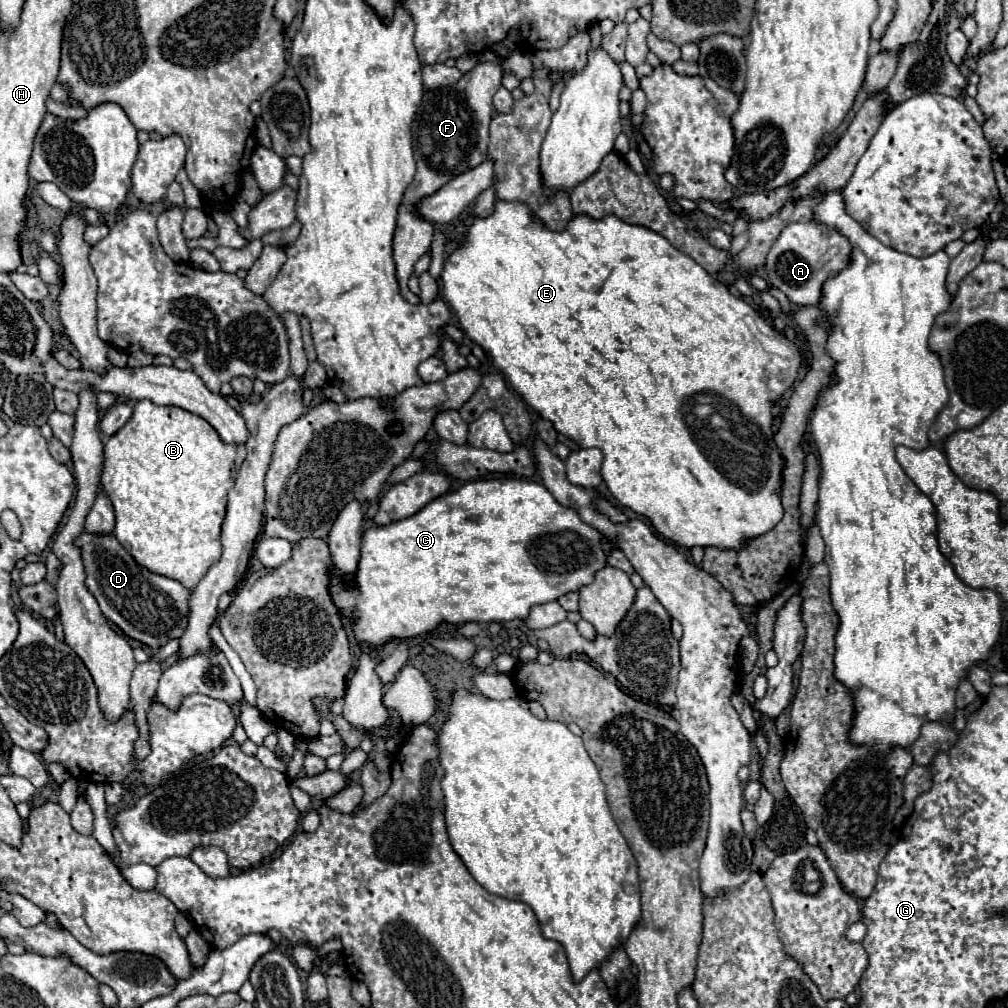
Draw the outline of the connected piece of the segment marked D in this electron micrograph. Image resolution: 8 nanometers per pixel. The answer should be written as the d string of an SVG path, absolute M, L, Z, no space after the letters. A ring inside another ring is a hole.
M81 532L75 542L81 550L85 566L85 586L95 596L103 616L117 624L125 636L157 650L173 638L181 638L189 622L189 596L191 592L177 580L157 576L147 568L139 570L133 556L117 542L113 534ZM161 600L161 610L157 606Z

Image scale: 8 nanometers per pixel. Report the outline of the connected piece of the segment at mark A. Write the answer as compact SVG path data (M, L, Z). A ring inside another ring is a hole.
M819 222L787 224L767 256L765 270L769 284L779 288L793 304L819 304L823 294L823 282L837 276L843 268L849 266L851 250L851 242L831 226Z

